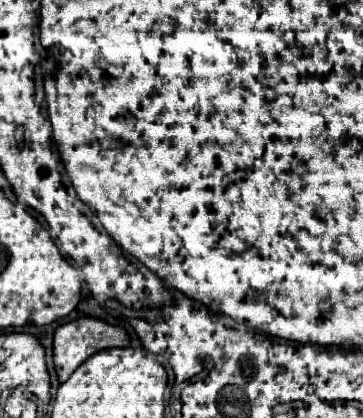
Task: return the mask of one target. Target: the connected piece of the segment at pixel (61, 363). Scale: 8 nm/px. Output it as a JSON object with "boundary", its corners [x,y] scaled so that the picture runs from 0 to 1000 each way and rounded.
{"boundary":[[[218,761],[190,775],[174,775],[152,789],[152,813],[146,813],[146,871],[163,914],[179,914],[245,852],[295,837],[295,833],[350,833],[355,828],[355,804],[339,785],[306,780],[284,766],[267,761]]]}

